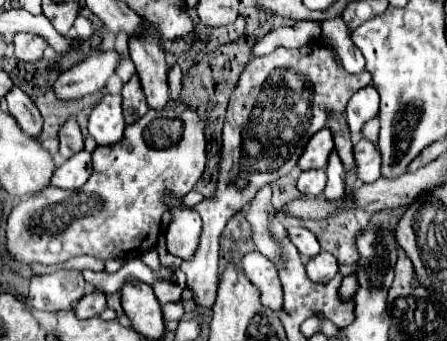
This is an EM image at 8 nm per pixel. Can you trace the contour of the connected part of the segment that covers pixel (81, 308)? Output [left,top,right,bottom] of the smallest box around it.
[76,291,106,319]

